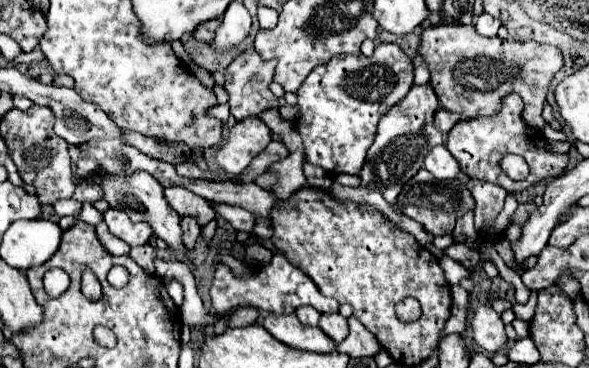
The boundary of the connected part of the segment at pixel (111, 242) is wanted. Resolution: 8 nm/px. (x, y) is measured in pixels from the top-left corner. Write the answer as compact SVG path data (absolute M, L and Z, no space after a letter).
M101 222L101 224L97 226L97 236L99 236L99 242L101 242L111 254L129 254L129 250L131 250L129 244L125 244L121 238L117 238L117 236L113 236L113 234L109 232L109 228L107 228L105 222Z

